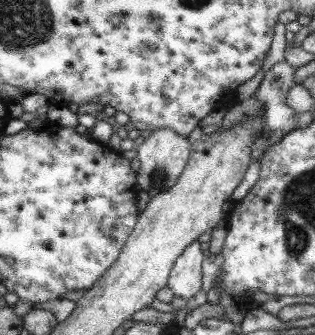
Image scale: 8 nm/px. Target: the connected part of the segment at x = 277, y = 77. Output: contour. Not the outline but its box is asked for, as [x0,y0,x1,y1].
[253,62,296,151]

